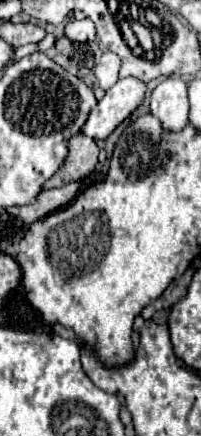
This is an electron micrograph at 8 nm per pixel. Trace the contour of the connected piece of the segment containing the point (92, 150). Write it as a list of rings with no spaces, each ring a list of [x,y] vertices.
[[[78,133],[68,141],[66,161],[62,163],[58,173],[54,173],[54,177],[50,177],[44,183],[44,189],[56,189],[56,187],[68,185],[70,181],[82,181],[88,173],[94,171],[96,163],[98,163],[96,141]]]

